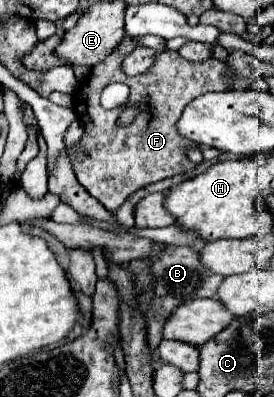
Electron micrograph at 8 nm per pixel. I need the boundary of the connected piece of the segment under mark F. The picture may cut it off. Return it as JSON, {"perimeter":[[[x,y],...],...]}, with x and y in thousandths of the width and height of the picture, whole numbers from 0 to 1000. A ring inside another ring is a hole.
{"perimeter":[[[460,91],[394,151],[328,176],[270,257],[270,277],[314,322],[299,368],[321,383],[299,408],[270,408],[270,433],[321,489],[365,504],[394,529],[431,524],[482,484],[533,463],[715,423],[715,413],[679,398],[679,378],[723,373],[723,363],[657,343],[642,307],[686,257],[766,227],[839,227],[854,196],[839,166],[818,156],[679,156],[650,131],[591,131],[526,186],[460,191],[445,181],[445,151],[489,121],[489,101]],[[409,207],[474,217],[474,262],[504,272],[504,287],[467,317],[423,317],[445,277],[380,277],[365,267],[365,232]]]}

